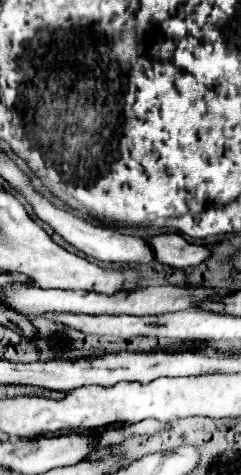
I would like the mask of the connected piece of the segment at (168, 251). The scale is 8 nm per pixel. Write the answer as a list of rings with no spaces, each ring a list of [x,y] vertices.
[[[156,234],[146,238],[146,244],[152,248],[158,262],[174,268],[198,266],[210,256],[208,248],[188,244],[180,234]]]

